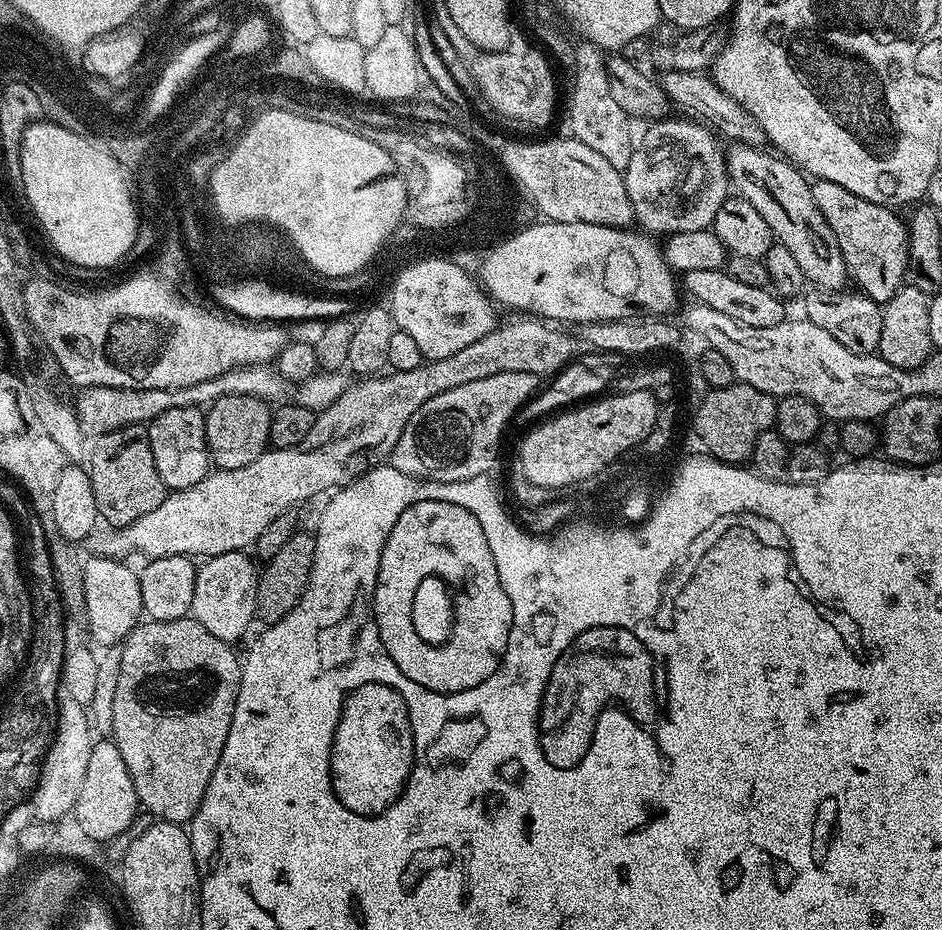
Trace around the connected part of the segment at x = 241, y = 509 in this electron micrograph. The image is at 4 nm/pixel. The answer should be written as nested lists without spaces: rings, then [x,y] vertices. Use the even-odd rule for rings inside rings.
[[[505,326],[497,328],[486,336],[478,338],[471,346],[450,354],[450,358],[429,360],[419,364],[414,370],[405,372],[389,371],[375,378],[360,378],[349,383],[348,388],[329,408],[319,413],[306,438],[302,438],[299,448],[269,447],[250,466],[238,466],[238,470],[225,472],[223,470],[209,471],[200,482],[189,488],[178,488],[169,491],[158,510],[150,510],[150,514],[142,514],[138,522],[127,524],[124,528],[104,530],[101,536],[88,536],[86,545],[92,556],[109,558],[128,558],[131,552],[137,552],[143,558],[157,556],[186,556],[189,558],[207,558],[226,554],[227,552],[242,552],[259,541],[262,530],[278,518],[278,514],[289,511],[299,500],[308,500],[327,488],[332,488],[344,476],[344,467],[355,452],[363,448],[376,448],[385,444],[385,449],[391,450],[402,438],[402,430],[406,430],[406,422],[430,398],[438,394],[446,394],[446,390],[454,390],[454,386],[466,386],[466,382],[478,382],[478,378],[488,378],[490,374],[502,372],[532,372],[538,378],[548,378],[571,364],[577,355],[578,340],[575,335],[567,336],[562,330],[554,328],[551,332],[538,332],[532,329],[508,330]]]

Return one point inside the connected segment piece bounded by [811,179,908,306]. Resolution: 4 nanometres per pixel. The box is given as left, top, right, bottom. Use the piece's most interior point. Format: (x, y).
(874, 241)

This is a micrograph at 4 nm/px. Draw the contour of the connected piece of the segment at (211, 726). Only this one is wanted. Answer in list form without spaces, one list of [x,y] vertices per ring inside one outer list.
[[[185,618],[183,620],[153,620],[141,622],[129,632],[122,642],[120,652],[120,665],[114,668],[114,702],[112,703],[112,722],[110,725],[111,739],[116,741],[122,762],[126,762],[126,770],[130,770],[130,778],[134,782],[136,799],[139,807],[145,812],[153,814],[156,818],[163,818],[173,822],[184,822],[191,817],[208,785],[208,779],[214,774],[214,766],[218,766],[218,758],[222,754],[222,746],[226,744],[226,734],[230,734],[230,722],[234,718],[234,706],[240,689],[241,657],[232,653],[233,645],[227,640],[214,638],[206,626],[197,620]]]

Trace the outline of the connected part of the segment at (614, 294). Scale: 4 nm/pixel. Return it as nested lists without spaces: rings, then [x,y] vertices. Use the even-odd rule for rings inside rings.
[[[582,224],[578,226],[550,226],[547,230],[534,230],[533,232],[524,232],[522,238],[513,240],[510,246],[504,250],[500,250],[498,254],[494,254],[490,258],[490,262],[486,262],[486,278],[490,278],[497,284],[497,287],[509,299],[521,303],[522,306],[534,306],[539,312],[550,312],[555,322],[562,320],[576,320],[577,323],[589,324],[595,320],[627,320],[630,314],[637,308],[637,313],[647,314],[652,318],[660,318],[668,312],[676,304],[676,284],[678,288],[678,280],[674,275],[673,269],[670,267],[669,261],[660,253],[660,248],[648,236],[643,236],[640,232],[623,232],[618,226],[609,226],[608,224]]]

